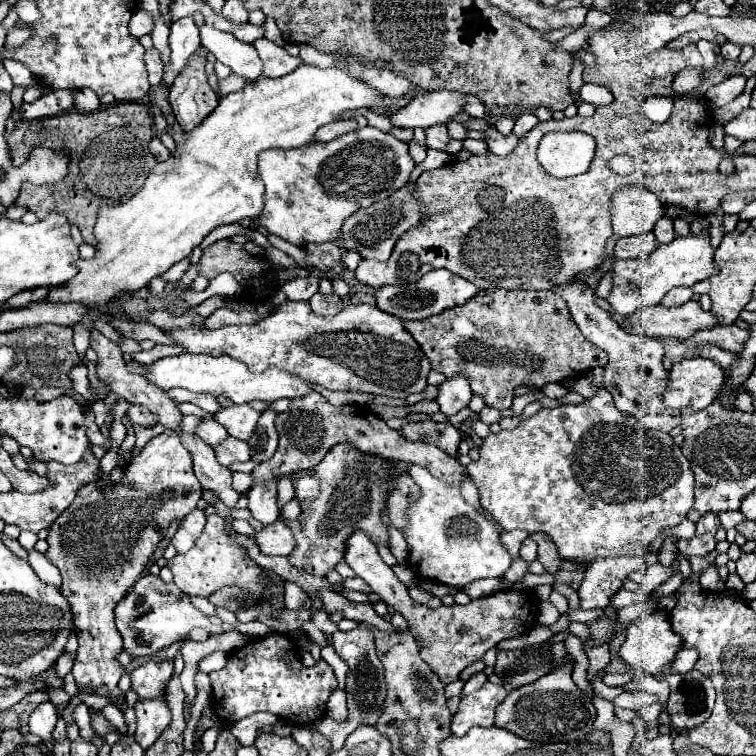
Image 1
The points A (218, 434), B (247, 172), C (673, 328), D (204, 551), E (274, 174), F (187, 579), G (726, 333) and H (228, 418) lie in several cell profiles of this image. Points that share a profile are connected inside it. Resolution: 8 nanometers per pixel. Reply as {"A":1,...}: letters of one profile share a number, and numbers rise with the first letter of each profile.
{"A":1,"B":2,"C":3,"D":4,"E":5,"F":4,"G":6,"H":7}

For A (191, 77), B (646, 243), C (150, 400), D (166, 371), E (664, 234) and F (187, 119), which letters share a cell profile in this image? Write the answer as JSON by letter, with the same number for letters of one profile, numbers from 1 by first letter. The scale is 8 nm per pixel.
{"A":1,"B":2,"C":3,"D":4,"E":5,"F":1}

